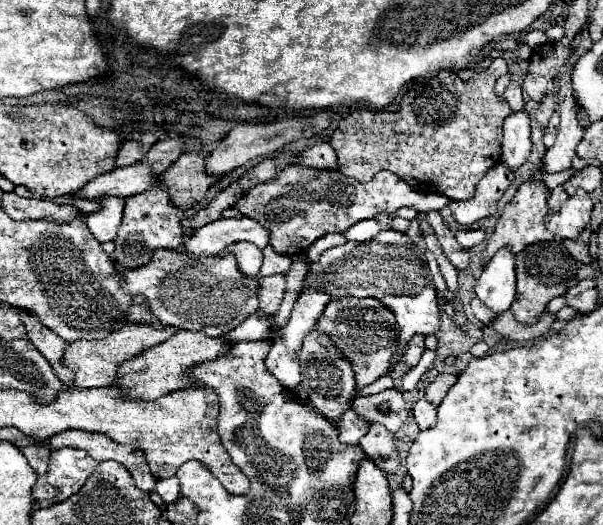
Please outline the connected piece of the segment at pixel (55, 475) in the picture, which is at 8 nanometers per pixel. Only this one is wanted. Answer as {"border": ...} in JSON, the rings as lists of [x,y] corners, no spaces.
{"border":[[[66,448],[66,452],[51,454],[46,480],[50,482],[50,486],[58,488],[60,492],[56,494],[56,498],[40,500],[38,508],[48,508],[76,494],[96,466],[98,466],[98,460],[94,460],[86,450]]]}

